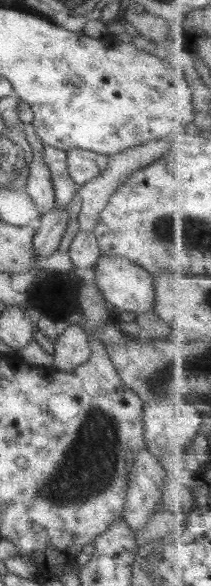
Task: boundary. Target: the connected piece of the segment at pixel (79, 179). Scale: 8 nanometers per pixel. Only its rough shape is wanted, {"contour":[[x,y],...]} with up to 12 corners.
{"contour":[[80,148],[66,155],[83,186],[108,170],[110,156]]}

